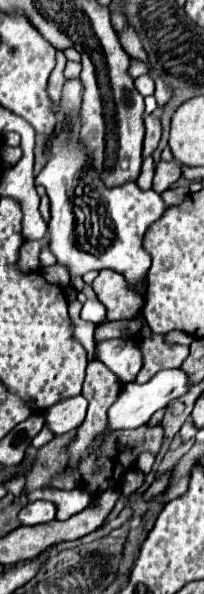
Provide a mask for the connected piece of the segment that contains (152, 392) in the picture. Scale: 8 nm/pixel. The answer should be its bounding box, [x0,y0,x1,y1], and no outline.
[106,368,188,432]

